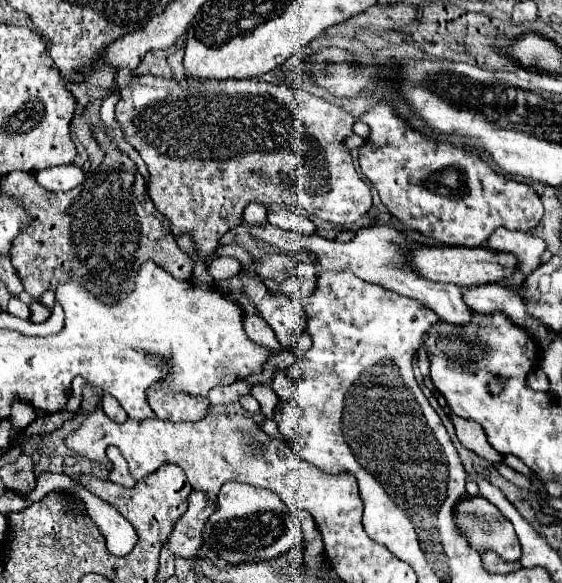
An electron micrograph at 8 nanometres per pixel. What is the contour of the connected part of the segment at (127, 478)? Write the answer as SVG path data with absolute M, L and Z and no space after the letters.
M120 457L120 465L114 467L114 471L108 475L108 481L116 483L116 485L122 485L122 487L134 487L134 477L126 471L126 461Z

